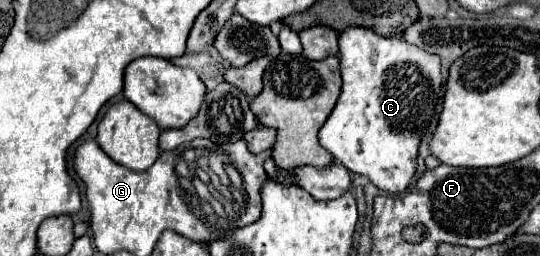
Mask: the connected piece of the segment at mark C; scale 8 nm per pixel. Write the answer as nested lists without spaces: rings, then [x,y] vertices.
[[[347,27],[339,35],[341,61],[341,97],[319,131],[319,143],[351,173],[367,177],[373,185],[389,195],[405,193],[417,171],[419,143],[433,121],[437,105],[443,97],[441,57],[423,51],[399,37],[381,37],[371,29]]]

